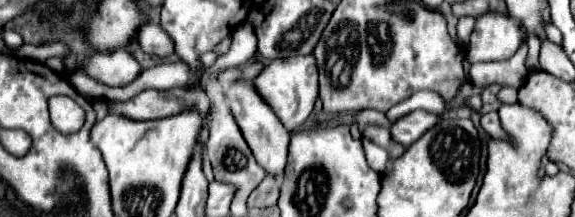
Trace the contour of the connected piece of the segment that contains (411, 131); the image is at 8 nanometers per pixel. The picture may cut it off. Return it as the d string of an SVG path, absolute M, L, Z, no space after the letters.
M417 110L411 112L403 118L399 118L393 126L391 126L391 134L393 134L393 142L401 142L403 146L409 146L411 142L419 140L421 134L425 134L427 130L431 130L431 126L435 126L441 118L437 114L425 112L425 110Z

